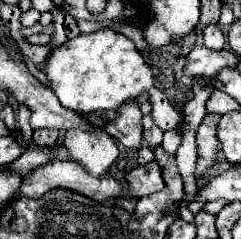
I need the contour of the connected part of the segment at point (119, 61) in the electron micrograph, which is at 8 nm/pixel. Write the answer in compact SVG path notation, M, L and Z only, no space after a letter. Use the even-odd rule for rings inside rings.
M99 29L89 35L81 33L55 47L47 57L43 71L59 103L81 115L119 109L119 105L133 101L153 87L153 69L145 65L135 43L111 29Z

